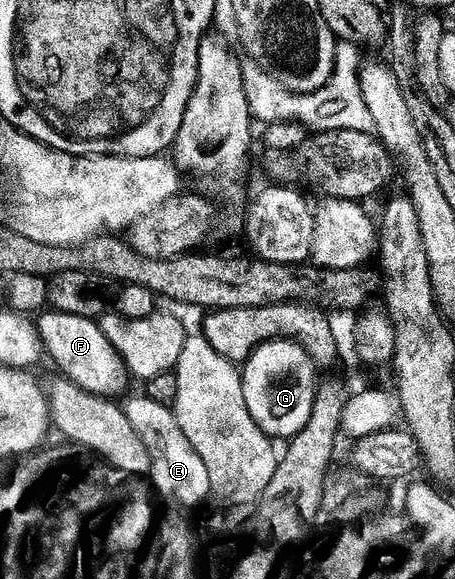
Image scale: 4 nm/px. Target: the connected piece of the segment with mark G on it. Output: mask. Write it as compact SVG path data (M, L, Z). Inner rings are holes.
M269 340L253 349L243 365L241 378L246 409L260 431L282 442L292 440L303 431L307 422L311 422L315 406L319 383L317 372L318 365L314 364L305 347L293 340Z

